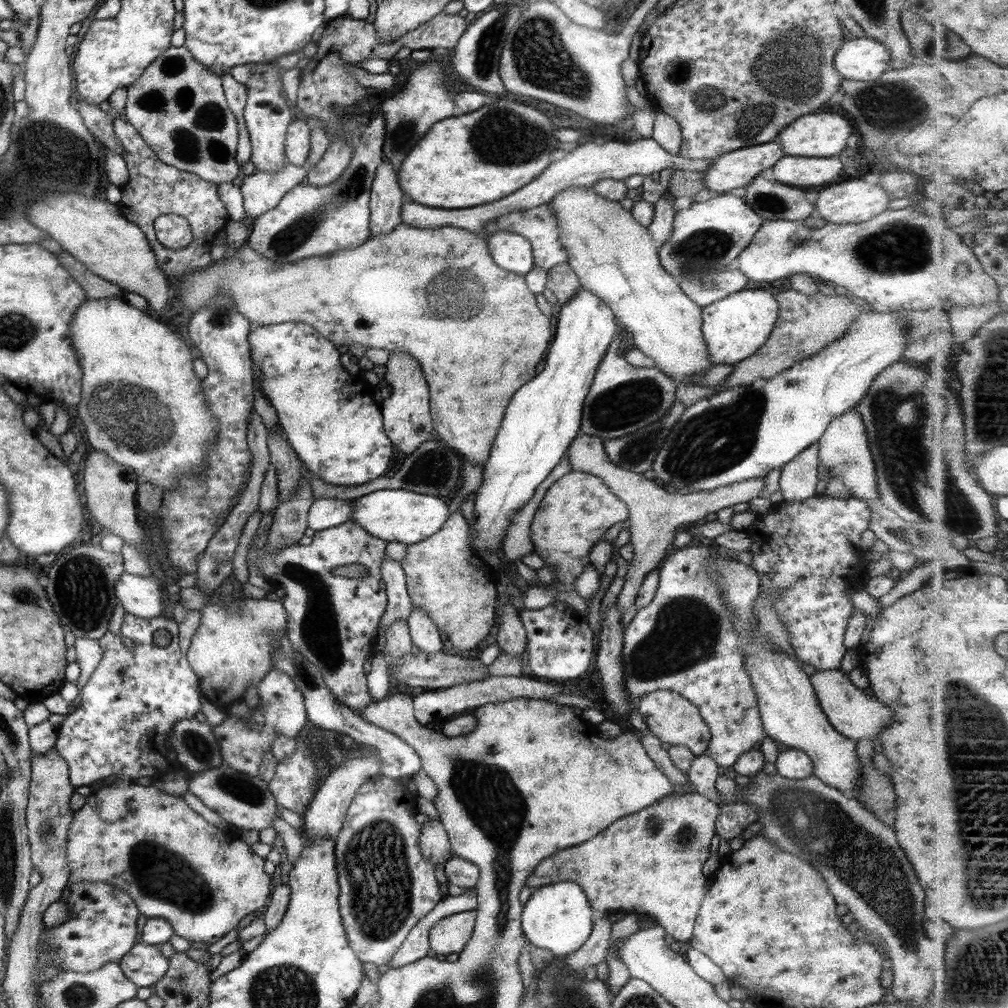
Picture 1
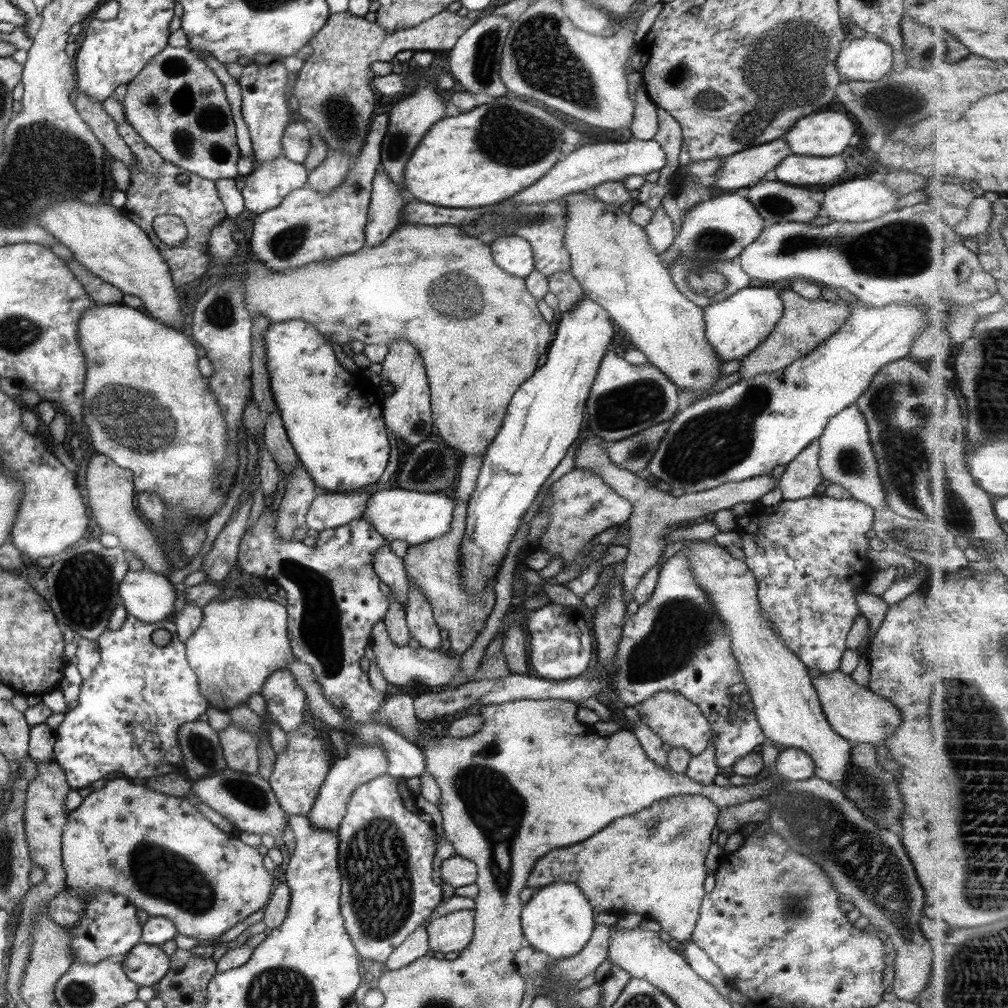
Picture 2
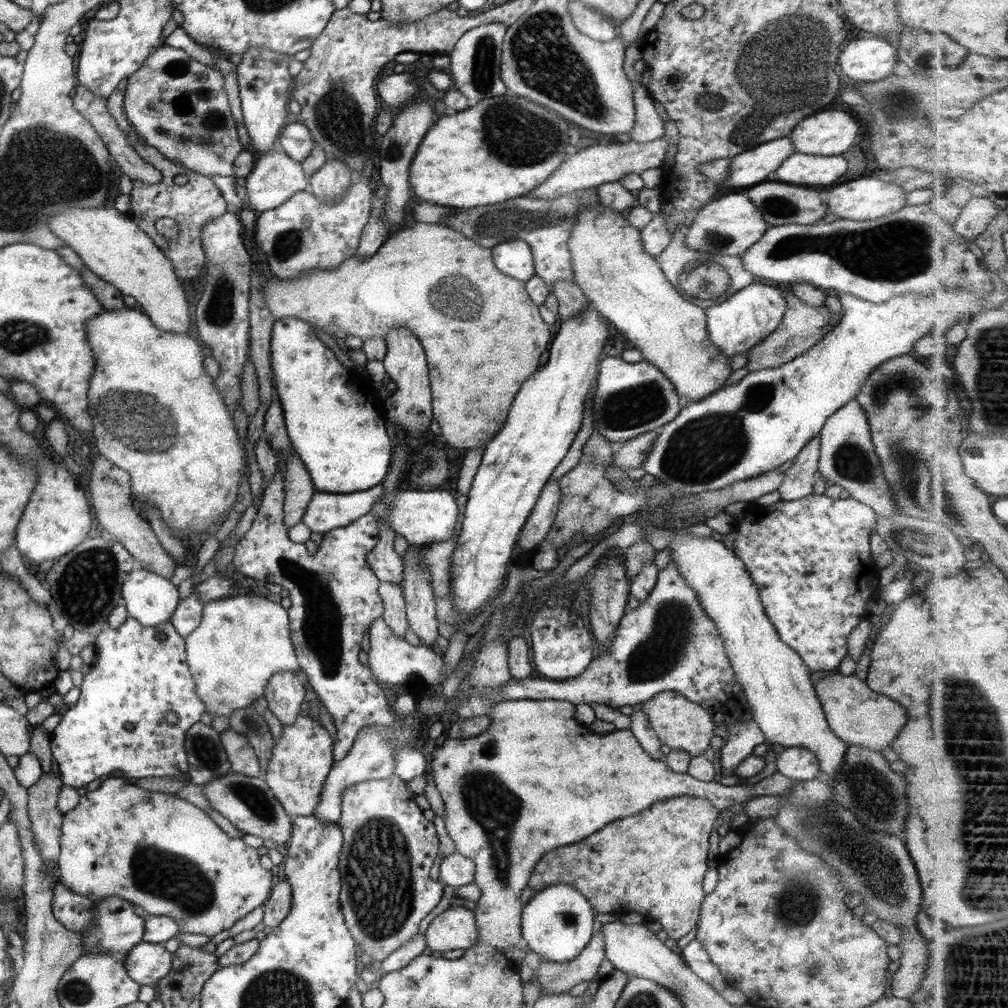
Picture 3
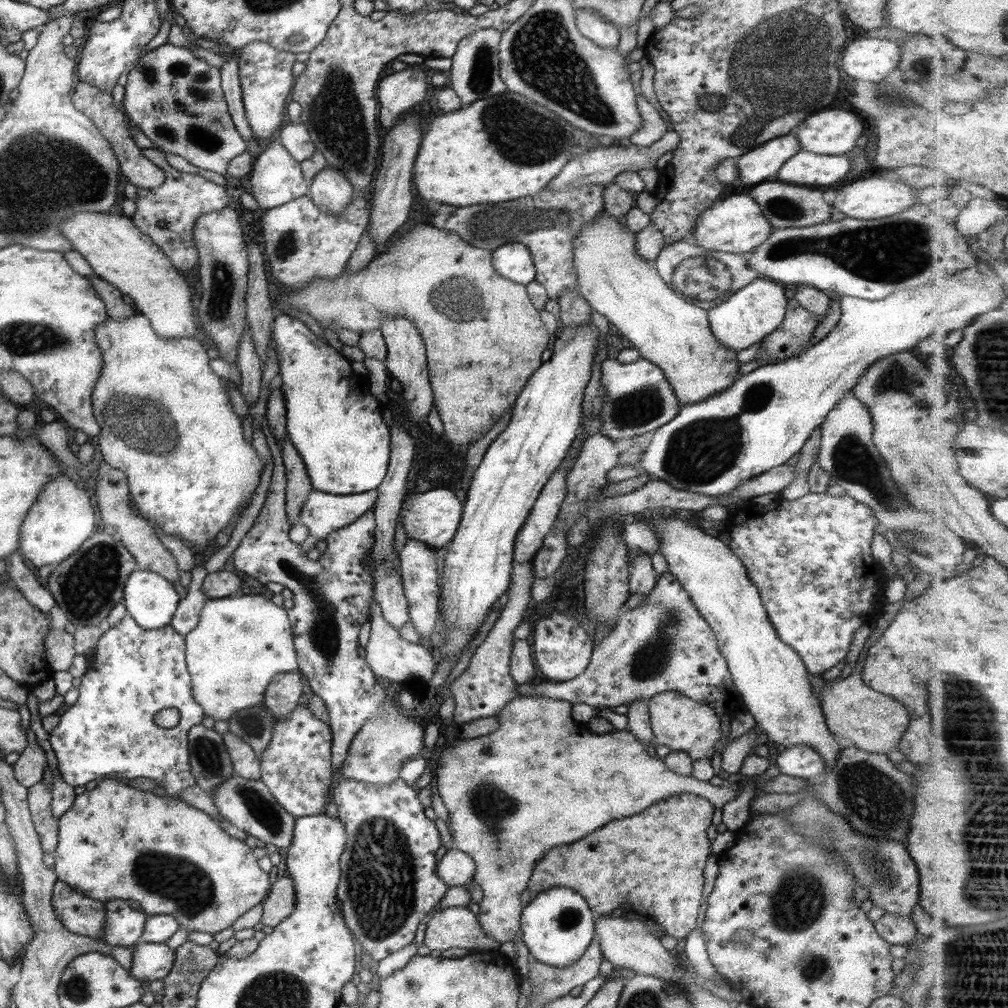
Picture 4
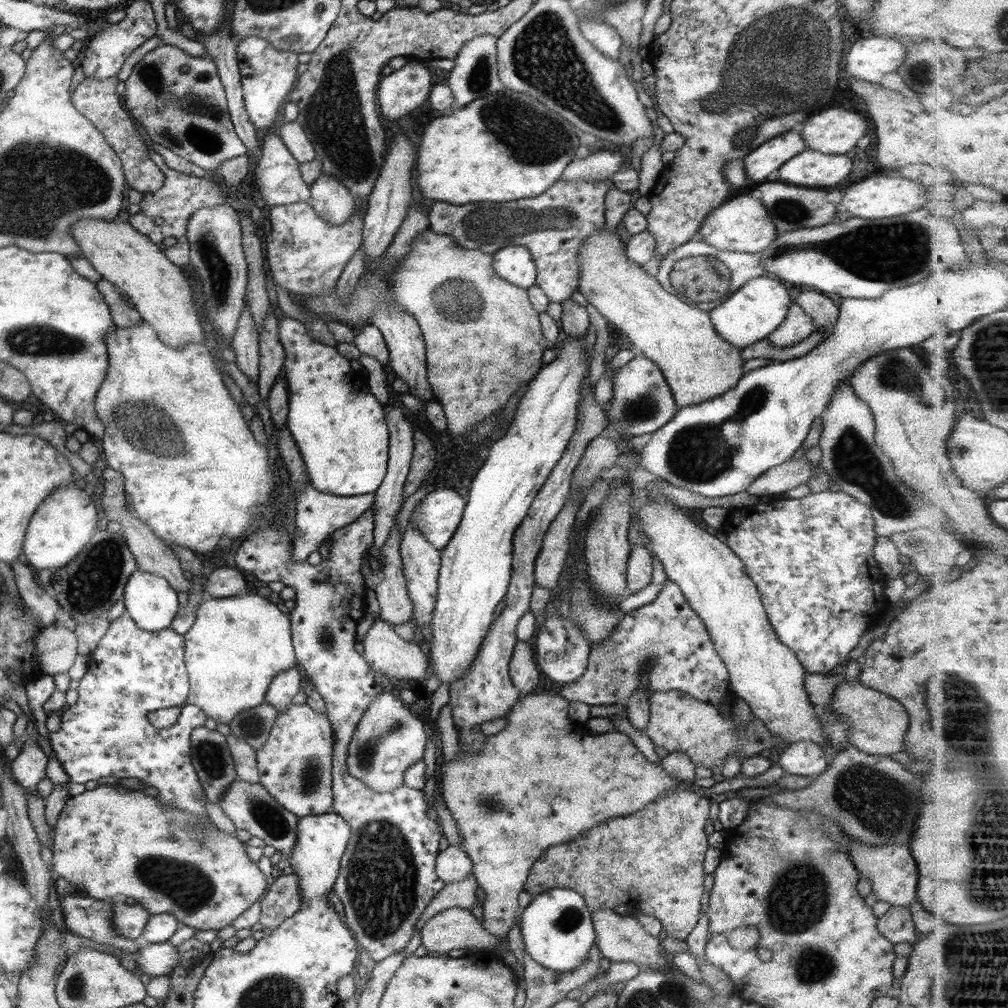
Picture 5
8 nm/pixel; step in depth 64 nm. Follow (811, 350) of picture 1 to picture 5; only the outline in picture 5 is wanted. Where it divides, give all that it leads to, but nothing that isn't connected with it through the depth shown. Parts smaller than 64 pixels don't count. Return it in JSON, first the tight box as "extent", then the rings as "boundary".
{"extent":[766,304,814,348],"boundary":[[[789,304],[783,322],[766,338],[775,348],[785,348],[795,345],[807,338],[814,330],[811,318],[797,306]]]}

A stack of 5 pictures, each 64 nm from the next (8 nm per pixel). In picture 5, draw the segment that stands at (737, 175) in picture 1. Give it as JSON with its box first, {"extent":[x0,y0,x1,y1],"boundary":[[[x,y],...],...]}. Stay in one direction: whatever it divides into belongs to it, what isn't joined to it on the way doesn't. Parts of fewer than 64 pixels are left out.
{"extent":[742,131,805,183],"boundary":[[[794,131],[784,132],[771,138],[769,142],[763,142],[742,158],[747,179],[752,183],[765,180],[767,174],[777,170],[783,162],[787,162],[795,154],[799,154],[799,150],[805,150],[805,144],[801,136]]]}

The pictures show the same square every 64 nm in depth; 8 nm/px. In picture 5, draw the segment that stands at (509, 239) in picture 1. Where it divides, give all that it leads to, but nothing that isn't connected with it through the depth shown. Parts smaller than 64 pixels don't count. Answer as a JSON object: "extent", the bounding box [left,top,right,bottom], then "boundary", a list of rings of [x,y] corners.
{"extent":[492,246,536,288],"boundary":[[[503,246],[492,254],[495,274],[504,281],[519,288],[529,288],[536,278],[535,263],[524,246]]]}

